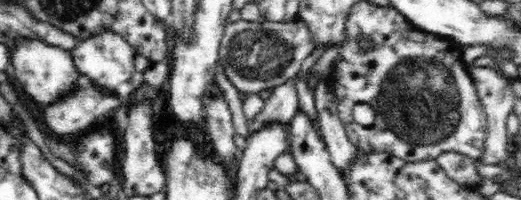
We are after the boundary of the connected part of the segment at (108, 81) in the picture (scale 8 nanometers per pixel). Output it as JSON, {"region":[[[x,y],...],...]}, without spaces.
{"region":[[[110,31],[79,41],[78,45],[72,48],[71,53],[74,65],[78,67],[79,73],[90,77],[100,87],[118,87],[120,83],[130,81],[132,73],[136,71],[134,68],[134,57],[136,55],[135,49],[124,41],[122,36]]]}

